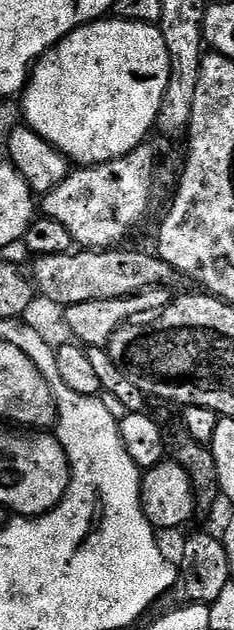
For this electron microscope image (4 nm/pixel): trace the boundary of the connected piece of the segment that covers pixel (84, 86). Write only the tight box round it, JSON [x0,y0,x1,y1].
[21,18,171,166]

